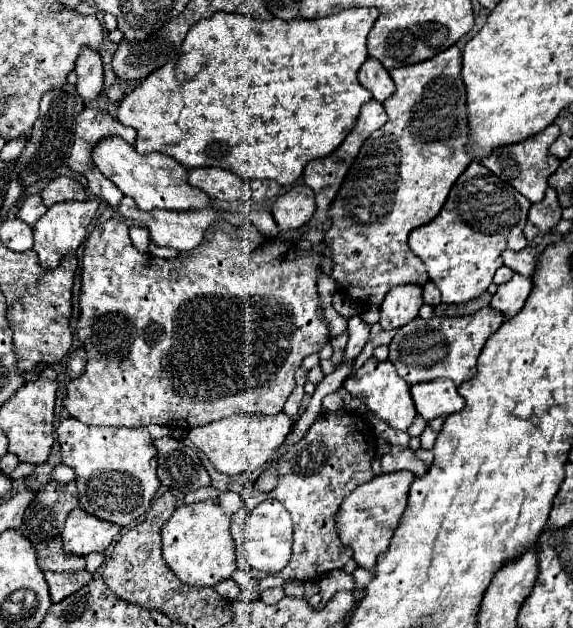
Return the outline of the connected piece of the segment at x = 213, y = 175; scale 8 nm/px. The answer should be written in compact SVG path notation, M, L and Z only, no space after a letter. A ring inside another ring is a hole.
M203 167L203 169L189 169L189 185L205 191L213 199L221 201L235 201L239 199L243 179L231 171L217 169L217 167Z

